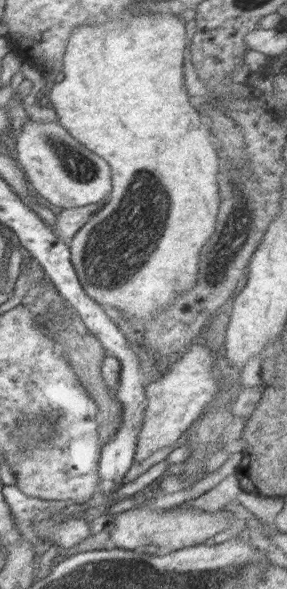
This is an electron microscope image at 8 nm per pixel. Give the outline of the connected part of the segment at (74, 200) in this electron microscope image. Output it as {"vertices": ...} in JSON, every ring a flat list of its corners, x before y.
{"vertices":[[29,119,22,126,17,137,17,160,33,188,52,205,61,208,79,208,95,204,109,195,105,194,104,158,97,156,59,122,38,122]]}

